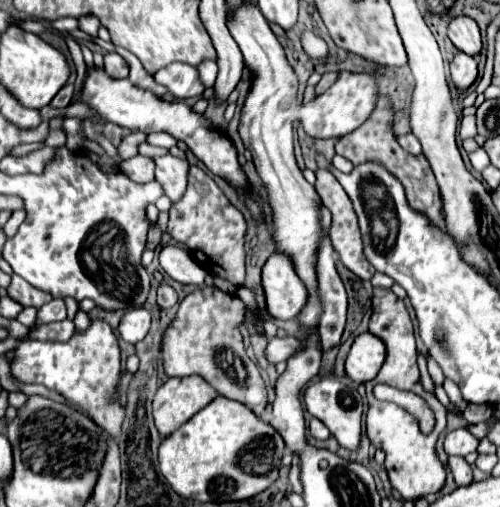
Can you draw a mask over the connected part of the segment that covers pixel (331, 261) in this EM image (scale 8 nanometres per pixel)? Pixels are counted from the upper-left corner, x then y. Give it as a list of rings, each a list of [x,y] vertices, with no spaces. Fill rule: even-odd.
[[[324,234],[316,252],[316,276],[318,276],[318,298],[322,316],[318,320],[318,332],[324,348],[340,344],[340,336],[346,324],[346,290],[336,272],[336,252],[330,244],[330,236]]]

